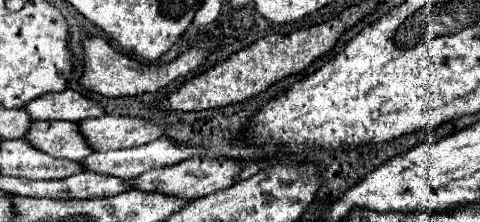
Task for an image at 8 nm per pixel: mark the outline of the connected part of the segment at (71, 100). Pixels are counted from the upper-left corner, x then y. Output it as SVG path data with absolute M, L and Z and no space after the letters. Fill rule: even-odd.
M72 89L36 97L24 109L32 119L46 119L46 121L56 119L56 121L72 121L72 123L88 117L104 115L104 109L98 103L82 97L78 91Z

